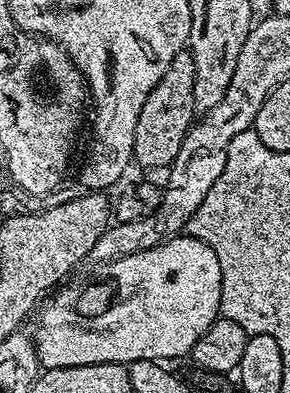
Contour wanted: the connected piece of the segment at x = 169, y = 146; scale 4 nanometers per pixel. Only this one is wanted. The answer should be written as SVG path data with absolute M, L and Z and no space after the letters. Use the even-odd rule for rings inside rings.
M184 50L169 62L169 70L153 86L149 98L145 98L145 106L141 106L141 118L137 118L137 134L133 138L133 160L143 168L170 169L177 158L177 150L181 150L181 142L187 131L197 118L193 102L193 58L190 51Z

